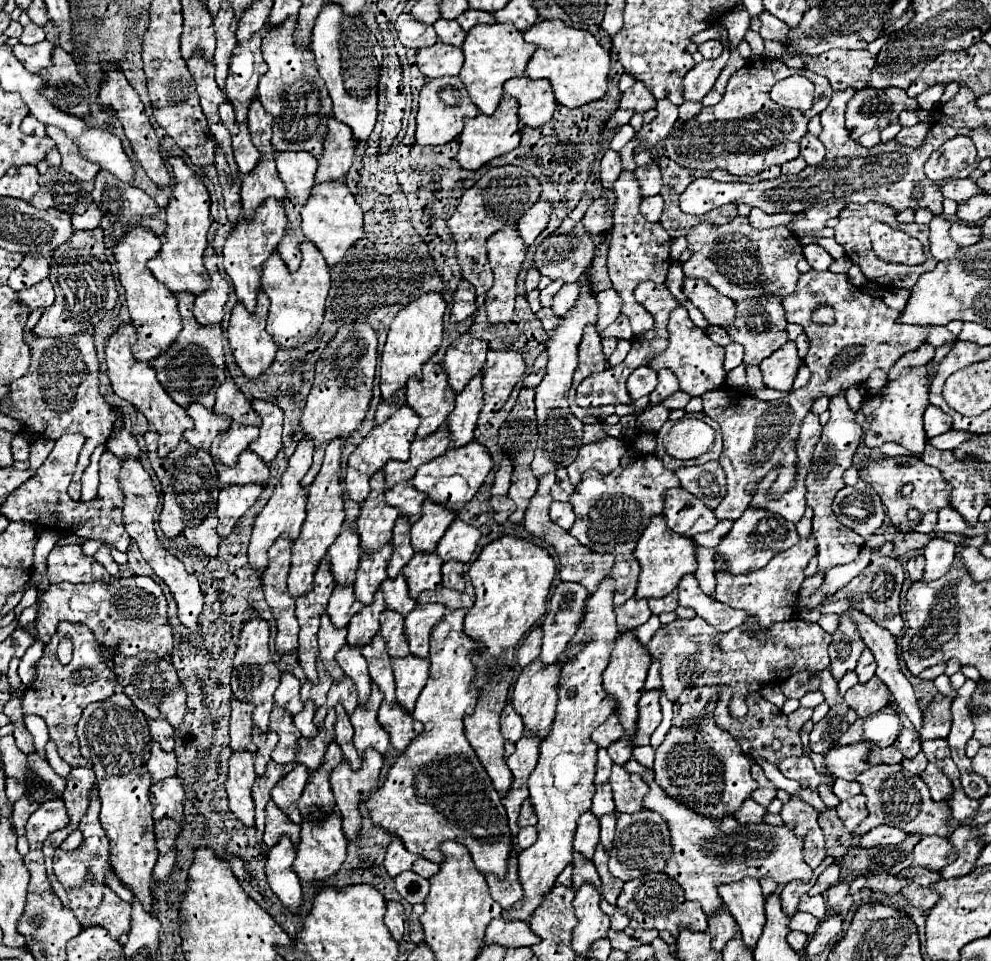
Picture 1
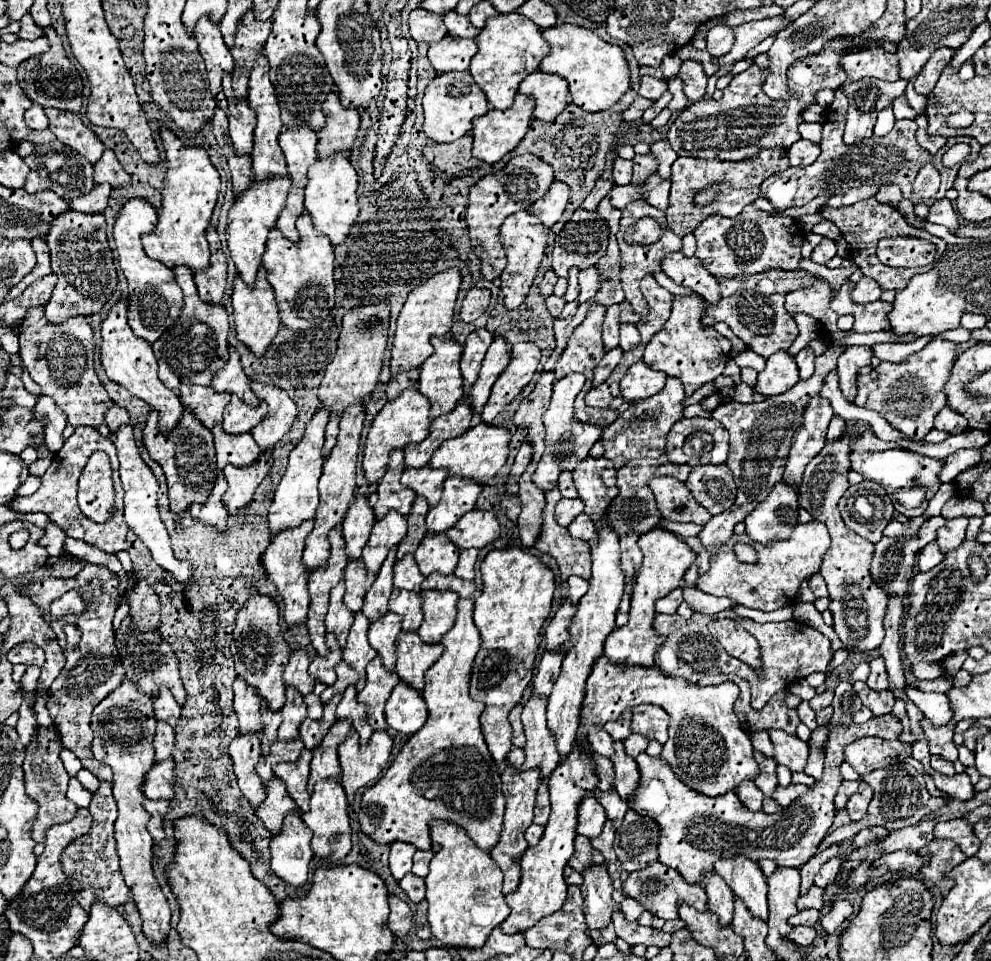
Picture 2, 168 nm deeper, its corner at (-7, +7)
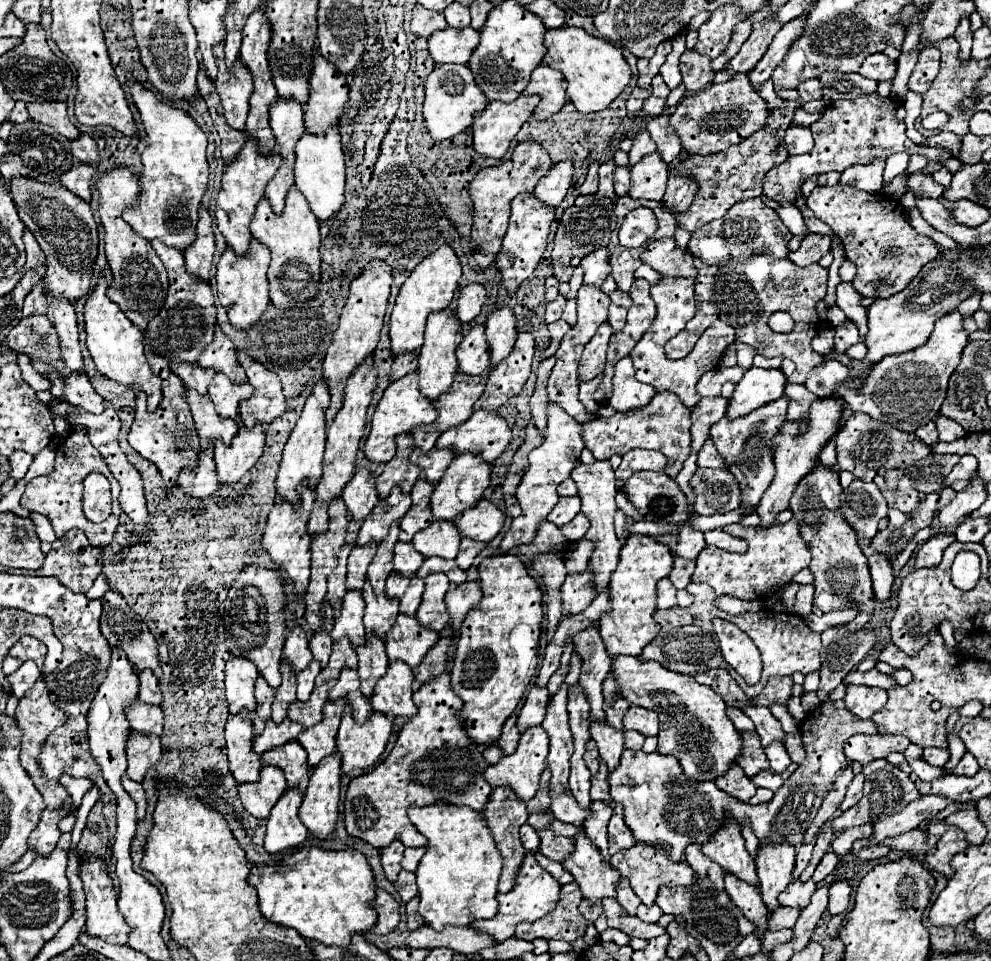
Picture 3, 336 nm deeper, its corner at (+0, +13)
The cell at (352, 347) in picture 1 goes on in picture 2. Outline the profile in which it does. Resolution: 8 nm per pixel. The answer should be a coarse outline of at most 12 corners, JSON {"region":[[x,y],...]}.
{"region":[[389,302],[343,316],[335,358],[319,386],[333,410],[323,456],[341,412],[377,386],[389,336]]}

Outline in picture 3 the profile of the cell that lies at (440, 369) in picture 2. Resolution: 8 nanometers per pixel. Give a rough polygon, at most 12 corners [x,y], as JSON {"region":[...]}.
{"region":[[430,314],[418,358],[420,392],[438,400],[458,370],[460,320]]}

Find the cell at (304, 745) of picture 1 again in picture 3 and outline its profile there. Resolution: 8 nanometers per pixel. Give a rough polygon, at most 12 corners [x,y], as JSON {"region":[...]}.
{"region":[[336,680],[314,688],[308,702],[296,700],[288,708],[288,718],[302,728],[322,720],[328,690]]}

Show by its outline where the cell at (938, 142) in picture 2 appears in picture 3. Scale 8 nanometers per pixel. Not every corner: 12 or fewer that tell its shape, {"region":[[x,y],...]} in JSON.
{"region":[[952,132],[932,134],[924,140],[926,146],[938,146],[960,152],[960,138]]}

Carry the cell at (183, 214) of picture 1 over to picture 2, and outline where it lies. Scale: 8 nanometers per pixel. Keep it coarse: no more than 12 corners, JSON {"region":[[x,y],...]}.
{"region":[[161,128],[163,202],[143,250],[207,268],[205,228],[219,172],[199,146]]}

